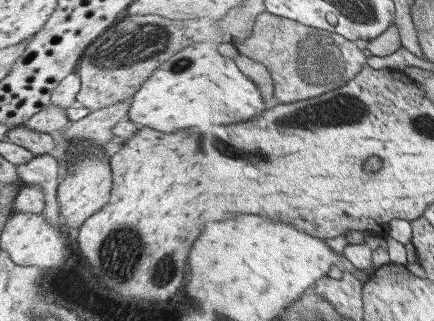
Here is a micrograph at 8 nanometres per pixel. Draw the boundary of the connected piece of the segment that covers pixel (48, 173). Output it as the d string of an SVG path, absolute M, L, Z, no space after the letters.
M53 154L34 156L31 161L18 165L16 172L21 183L38 186L43 190L46 208L42 214L53 227L63 230L65 227L56 198L61 172L58 160L53 158Z

